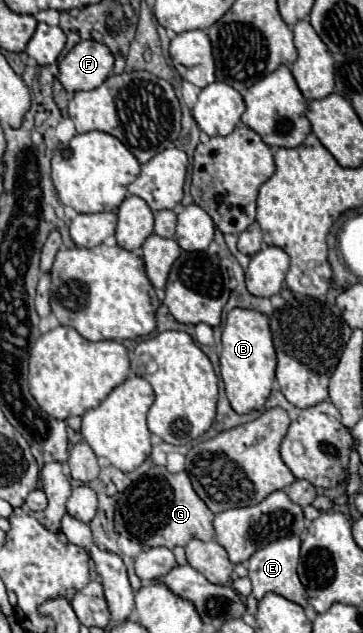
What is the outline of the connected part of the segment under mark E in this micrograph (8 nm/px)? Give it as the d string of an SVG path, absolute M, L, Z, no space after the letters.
M287 536L281 540L275 540L267 546L263 546L261 550L257 550L249 562L247 562L247 570L249 570L249 580L253 584L253 596L257 600L261 600L267 592L275 592L291 602L297 602L301 606L307 606L307 596L305 596L305 588L299 582L297 576L297 560L299 560L299 546L301 540L299 536Z

